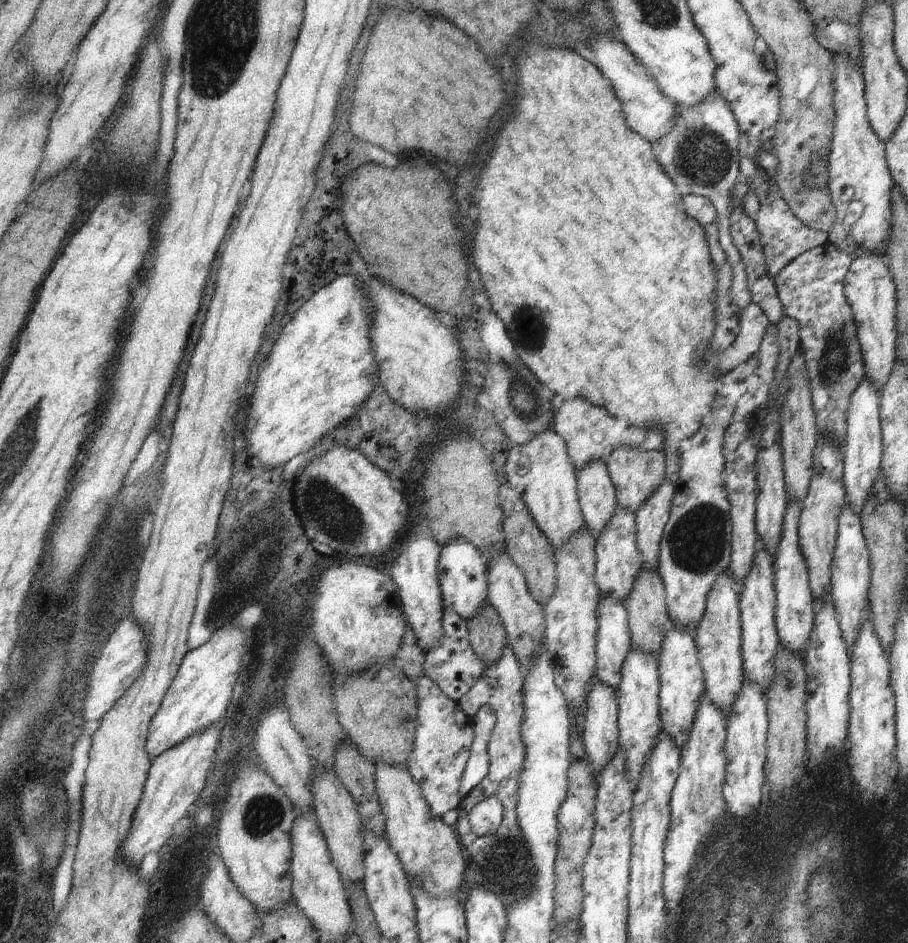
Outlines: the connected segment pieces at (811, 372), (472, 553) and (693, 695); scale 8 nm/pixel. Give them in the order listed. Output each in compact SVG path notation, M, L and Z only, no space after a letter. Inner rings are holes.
M825 242L802 252L771 278L784 316L795 320L799 326L799 348L803 352L811 388L811 408L815 412L817 433L831 436L842 446L849 396L864 378L855 322L842 285L851 259Z
M465 538L449 540L443 546L443 552L441 552L441 559L439 560L439 583L443 590L443 603L449 610L463 616L465 621L473 620L475 616L479 616L481 610L483 610L483 604L489 601L487 596L489 591L489 588L487 588L489 560L475 544L467 542Z
M671 622L665 634L665 642L663 642L663 650L658 655L658 668L661 676L659 690L659 700L662 712L662 730L665 730L679 748L685 748L685 744L689 742L691 730L693 730L693 722L695 722L695 704L697 699L704 692L703 687L703 670L699 668L699 662L695 658L695 644L693 644L693 632L689 632L687 628Z

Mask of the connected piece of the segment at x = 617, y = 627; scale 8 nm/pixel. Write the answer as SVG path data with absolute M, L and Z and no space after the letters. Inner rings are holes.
M613 596L599 600L597 632L597 664L595 679L611 688L621 686L621 670L633 645L630 617L626 604Z

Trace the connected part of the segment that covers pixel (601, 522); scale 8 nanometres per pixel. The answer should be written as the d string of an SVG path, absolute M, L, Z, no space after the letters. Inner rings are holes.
M595 460L578 471L579 503L583 519L593 536L599 539L611 522L618 504L617 488L611 479L607 461Z

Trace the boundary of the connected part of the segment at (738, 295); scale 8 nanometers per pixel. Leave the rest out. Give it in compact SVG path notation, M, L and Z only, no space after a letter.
M713 92L707 99L703 99L701 103L698 103L693 108L686 108L682 107L678 110L678 113L680 114L680 118L678 119L678 123L676 124L676 127L673 131L670 132L669 135L666 135L663 139L661 139L657 144L652 144L653 146L656 146L656 151L658 152L658 161L660 162L660 165L664 168L664 171L671 177L671 180L674 180L674 183L678 186L679 192L690 192L690 194L693 195L701 195L702 197L706 197L707 200L710 201L710 203L714 206L714 211L716 212L716 220L718 223L718 243L720 244L720 247L723 248L723 252L726 256L727 262L730 264L730 267L732 268L732 284L731 284L731 296L730 299L732 300L732 303L735 303L737 306L739 306L740 309L743 307L747 307L749 304L751 304L751 295L750 291L747 288L746 285L746 271L742 264L742 259L739 256L738 249L735 248L735 244L733 243L733 238L730 236L730 220L731 220L731 214L734 212L734 207L736 204L732 201L734 198L734 194L732 193L732 188L735 186L735 183L738 182L739 179L745 178L741 172L739 172L739 158L743 158L744 156L739 156L739 135L741 134L739 132L738 122L735 120L734 113L731 112L731 109L729 108L729 105L727 104L726 100L723 100L723 97L719 95L717 92Z

